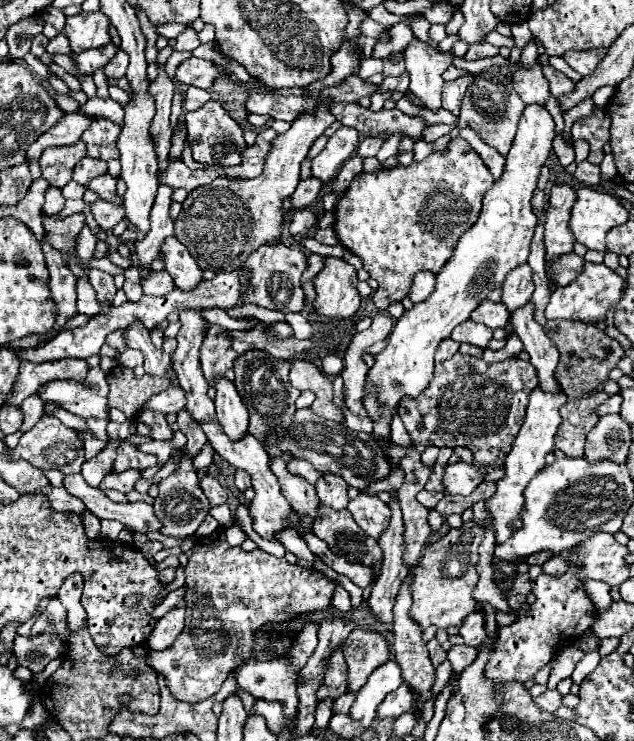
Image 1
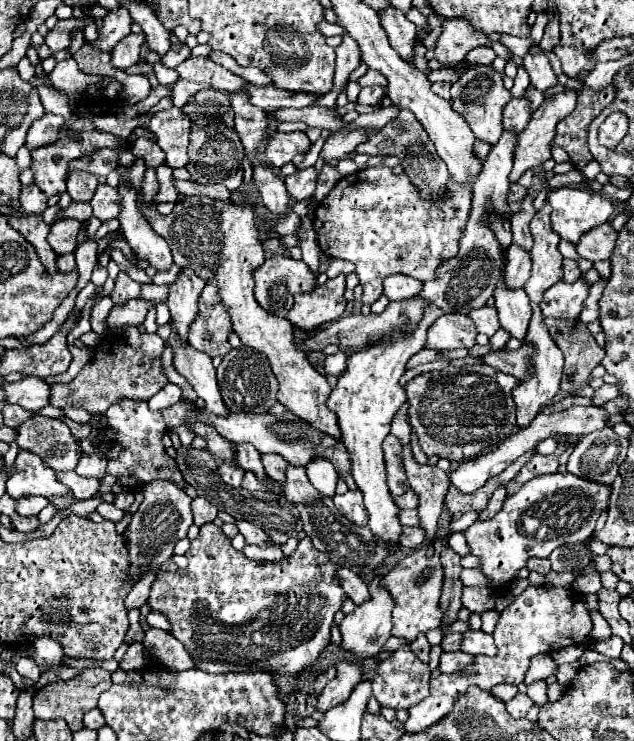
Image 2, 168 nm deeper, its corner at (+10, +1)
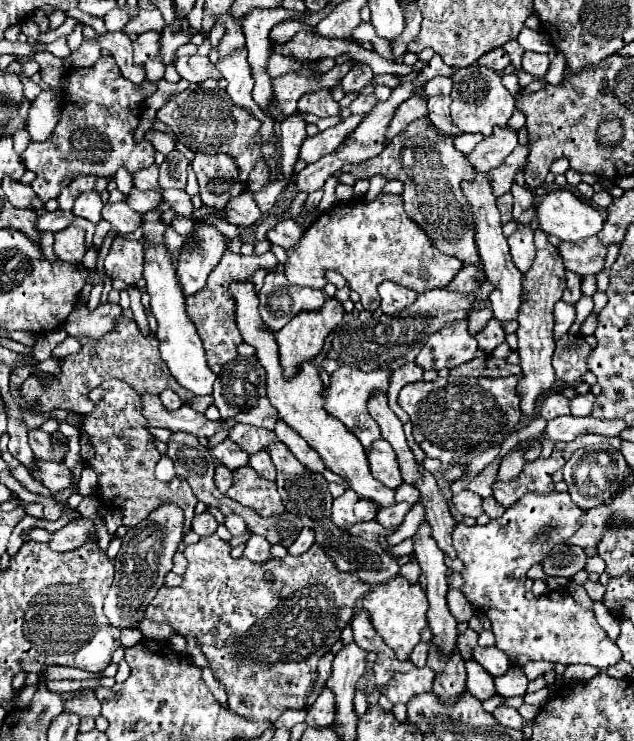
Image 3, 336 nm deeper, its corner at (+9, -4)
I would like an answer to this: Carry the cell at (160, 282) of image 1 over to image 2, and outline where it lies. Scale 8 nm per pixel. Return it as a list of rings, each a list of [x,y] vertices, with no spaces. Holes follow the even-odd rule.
[[[120,272],[118,278],[116,278],[116,286],[110,292],[110,298],[112,298],[114,306],[122,306],[124,302],[128,302],[132,298],[138,298],[140,296],[140,288],[142,288],[140,282],[134,282],[128,274]]]

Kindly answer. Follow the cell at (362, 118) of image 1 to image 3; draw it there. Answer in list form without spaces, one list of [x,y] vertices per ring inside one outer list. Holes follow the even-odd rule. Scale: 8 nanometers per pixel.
[[[425,119],[409,123],[401,135],[393,137],[389,145],[373,157],[373,161],[353,163],[343,167],[343,173],[349,171],[355,179],[369,179],[375,173],[385,175],[387,179],[399,179],[405,183],[401,197],[405,199],[405,213],[419,223],[425,233],[435,241],[437,249],[447,255],[455,255],[463,263],[479,263],[477,247],[473,243],[473,215],[469,215],[469,205],[461,195],[461,179],[469,179],[471,165],[467,157],[453,147],[453,139],[437,139],[433,129]]]

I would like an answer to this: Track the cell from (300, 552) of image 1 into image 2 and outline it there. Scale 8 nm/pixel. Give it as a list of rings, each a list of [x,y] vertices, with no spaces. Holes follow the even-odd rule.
[[[238,520],[238,522],[236,522],[236,528],[238,528],[238,532],[246,538],[248,544],[264,544],[264,542],[270,542],[268,534],[264,534],[264,530],[260,530],[260,526],[254,526],[252,522]]]

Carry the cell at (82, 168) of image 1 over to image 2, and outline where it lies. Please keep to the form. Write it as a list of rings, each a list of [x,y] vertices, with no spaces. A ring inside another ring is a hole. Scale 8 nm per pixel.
[[[72,172],[68,176],[68,194],[72,196],[72,202],[90,202],[92,194],[96,192],[98,178],[94,178],[88,172]]]

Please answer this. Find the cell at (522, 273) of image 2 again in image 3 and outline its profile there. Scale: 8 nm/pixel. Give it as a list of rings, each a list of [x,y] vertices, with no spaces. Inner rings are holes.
[[[531,207],[527,211],[527,215],[523,215],[517,223],[519,223],[519,229],[509,237],[509,247],[511,247],[511,257],[513,257],[513,263],[515,267],[521,271],[521,273],[527,273],[533,259],[535,259],[535,245],[533,245],[533,231],[527,227],[529,221],[533,219],[533,213],[535,213],[535,207]]]

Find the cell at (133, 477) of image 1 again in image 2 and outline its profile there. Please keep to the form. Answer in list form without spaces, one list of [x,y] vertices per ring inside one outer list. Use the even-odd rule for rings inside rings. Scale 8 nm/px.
[[[74,470],[68,472],[68,474],[56,472],[56,478],[58,478],[58,482],[62,482],[64,486],[68,486],[68,490],[70,490],[78,500],[86,500],[86,498],[96,496],[96,492],[98,492],[98,488],[100,488],[98,478],[82,478],[82,476],[78,476]]]

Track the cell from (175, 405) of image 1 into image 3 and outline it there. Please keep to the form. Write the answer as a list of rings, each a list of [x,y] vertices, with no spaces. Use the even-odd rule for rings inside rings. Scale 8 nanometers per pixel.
[[[165,389],[165,391],[161,391],[159,399],[161,399],[161,405],[163,405],[165,409],[169,409],[169,411],[173,411],[173,409],[179,409],[179,407],[183,405],[181,397],[179,397],[179,395],[177,395],[173,389]]]

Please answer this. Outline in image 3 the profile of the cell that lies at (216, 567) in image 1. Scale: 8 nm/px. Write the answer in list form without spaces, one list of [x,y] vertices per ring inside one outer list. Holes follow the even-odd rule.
[[[217,533],[207,535],[207,537],[201,537],[199,543],[185,547],[183,553],[185,553],[185,559],[189,561],[189,565],[187,565],[187,571],[185,571],[185,575],[183,575],[183,583],[181,583],[179,587],[167,587],[167,585],[163,585],[163,587],[157,591],[157,595],[153,597],[153,601],[149,603],[149,607],[145,609],[145,617],[151,619],[151,621],[157,621],[157,623],[167,623],[167,625],[173,627],[173,631],[181,633],[183,637],[193,637],[193,639],[199,643],[203,655],[205,655],[207,661],[209,661],[209,667],[211,667],[215,679],[225,687],[225,691],[227,691],[227,695],[229,695],[229,707],[231,707],[233,711],[237,711],[239,715],[245,715],[247,719],[273,721],[273,723],[275,723],[275,721],[279,719],[279,715],[283,713],[283,709],[305,709],[307,695],[309,695],[309,691],[313,689],[313,683],[315,683],[315,679],[317,679],[317,663],[319,663],[319,659],[321,659],[325,653],[329,653],[331,645],[339,639],[343,627],[351,621],[353,611],[355,611],[359,599],[361,599],[371,587],[369,587],[367,583],[361,583],[361,581],[357,579],[357,575],[339,571],[339,569],[333,565],[333,561],[325,555],[325,551],[323,551],[317,543],[313,543],[313,545],[309,547],[309,551],[303,553],[303,555],[287,555],[287,557],[284,558],[271,558],[271,561],[269,561],[267,565],[255,565],[255,563],[251,563],[251,561],[245,559],[245,557],[233,559],[233,557],[229,555],[229,551],[231,551],[231,545],[229,545],[227,541],[223,541]],[[265,571],[271,571],[271,573],[273,573],[273,579],[271,579],[271,581],[265,579],[265,575],[263,575]]]

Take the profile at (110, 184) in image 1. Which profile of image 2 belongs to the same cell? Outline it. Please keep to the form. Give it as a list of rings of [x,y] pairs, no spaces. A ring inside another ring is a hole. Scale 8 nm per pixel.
[[[108,184],[98,186],[90,204],[94,208],[94,216],[100,218],[102,222],[118,218],[118,214],[120,214],[120,194],[116,188],[112,188]]]

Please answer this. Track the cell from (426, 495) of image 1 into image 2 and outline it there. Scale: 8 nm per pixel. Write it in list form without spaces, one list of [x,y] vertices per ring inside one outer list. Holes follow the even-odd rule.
[[[408,490],[408,492],[402,494],[400,498],[394,498],[394,504],[396,504],[398,508],[416,508],[416,502],[418,502],[418,498],[416,498],[414,490]]]

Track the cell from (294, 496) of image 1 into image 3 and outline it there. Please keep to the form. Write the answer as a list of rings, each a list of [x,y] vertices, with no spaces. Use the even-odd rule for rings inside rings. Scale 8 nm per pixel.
[[[225,439],[217,447],[213,447],[213,455],[231,471],[249,465],[249,455],[241,447],[237,447],[231,439]]]

